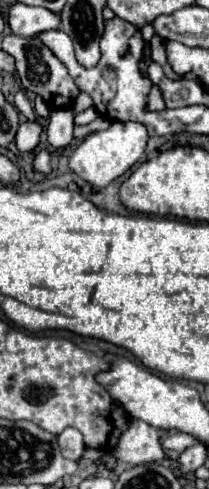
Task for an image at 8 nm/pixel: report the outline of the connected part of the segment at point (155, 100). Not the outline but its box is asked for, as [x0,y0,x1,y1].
[146,89,166,111]

